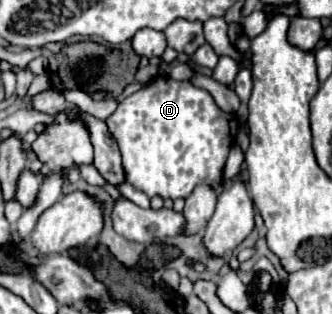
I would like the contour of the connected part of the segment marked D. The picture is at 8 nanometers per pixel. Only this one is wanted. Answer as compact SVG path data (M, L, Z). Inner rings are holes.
M163 75L157 77L151 83L151 87L125 97L117 105L115 113L107 119L107 127L119 145L127 183L143 191L147 197L157 195L161 199L175 201L191 195L191 191L199 183L207 183L211 187L225 183L223 167L225 167L229 149L235 143L237 117L233 113L221 111L209 91L197 89L189 81L175 81Z

